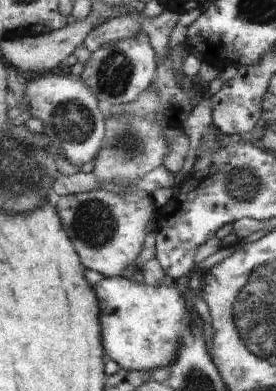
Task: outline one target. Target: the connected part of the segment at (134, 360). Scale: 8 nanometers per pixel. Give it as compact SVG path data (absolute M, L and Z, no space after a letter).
M104 277L97 286L93 286L98 300L99 320L101 325L102 345L107 359L113 359L120 368L128 371L154 371L171 364L178 355L184 340L184 332L189 329L187 324L190 314L185 301L176 287L170 287L167 281L160 286L141 285L133 279L124 277Z

